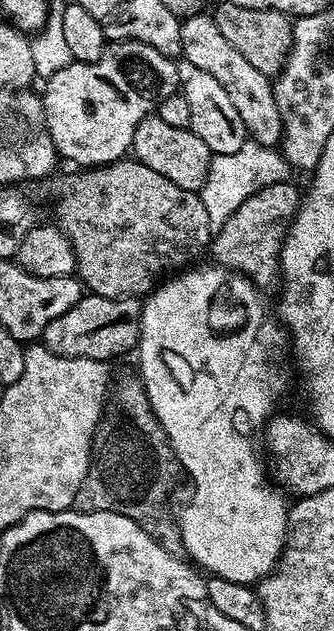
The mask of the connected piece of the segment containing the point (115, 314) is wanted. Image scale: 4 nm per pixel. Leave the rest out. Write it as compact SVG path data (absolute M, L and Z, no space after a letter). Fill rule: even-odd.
M85 294L72 308L65 310L61 318L53 318L49 326L45 326L41 337L44 348L48 348L57 356L84 356L90 360L110 361L110 356L119 356L136 347L139 342L139 309L140 301L135 298L120 298L110 300L104 296Z

